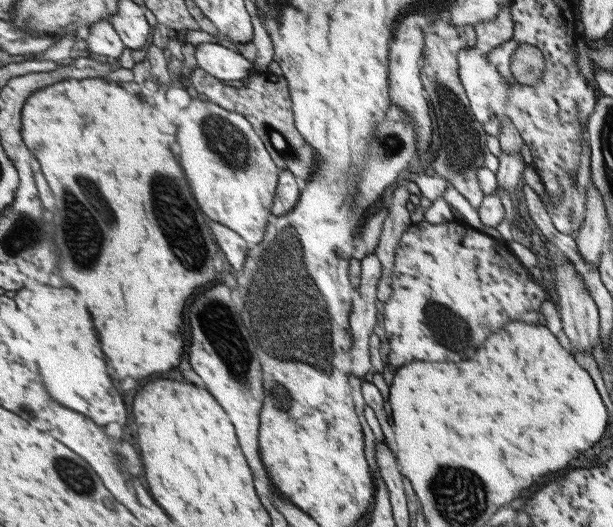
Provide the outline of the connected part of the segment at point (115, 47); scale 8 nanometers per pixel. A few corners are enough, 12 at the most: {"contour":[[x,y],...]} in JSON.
{"contour":[[110,20],[99,21],[85,35],[94,53],[111,61],[127,47]]}

